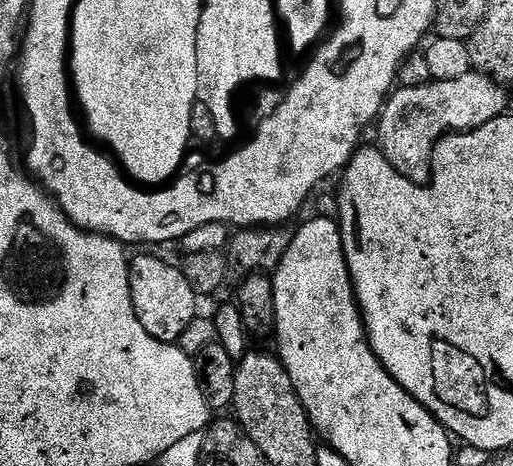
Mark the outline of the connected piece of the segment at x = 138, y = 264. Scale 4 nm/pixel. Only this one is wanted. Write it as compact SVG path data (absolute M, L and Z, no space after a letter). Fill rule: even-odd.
M151 254L132 257L130 263L129 288L137 320L141 320L141 328L145 328L145 332L157 340L178 343L178 338L190 328L195 318L197 296L193 288L189 288L189 280L185 280L178 265L170 266L165 259L154 258Z

